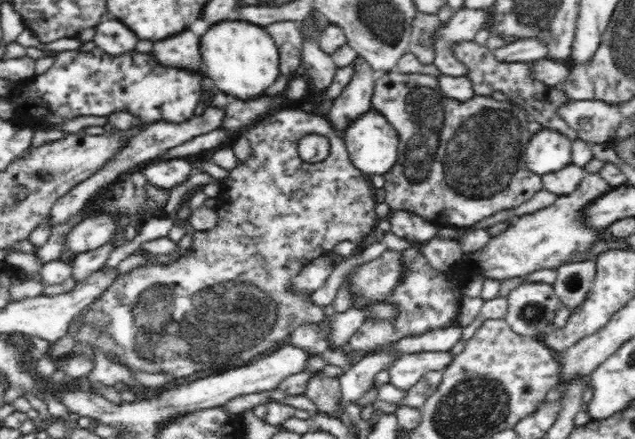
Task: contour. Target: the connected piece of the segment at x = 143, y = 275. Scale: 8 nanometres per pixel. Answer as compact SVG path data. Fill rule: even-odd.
M299 107L278 108L265 115L257 123L247 127L241 135L249 140L252 154L251 157L240 162L230 171L230 174L221 184L221 188L215 192L216 210L217 216L219 216L217 225L209 231L190 231L193 236L191 249L181 251L178 260L169 261L169 264L165 265L149 263L149 265L135 267L133 271L119 275L113 281L113 285L109 285L109 289L88 307L88 311L84 314L83 321L79 325L77 335L74 337L73 353L82 353L94 362L95 349L99 349L107 359L113 363L122 363L128 369L137 369L137 371L146 371L147 373L165 373L175 378L189 377L193 373L217 373L217 369L224 370L230 367L249 365L250 362L257 361L257 358L265 357L277 350L277 345L281 345L281 341L285 341L289 334L293 333L293 330L300 327L301 324L309 322L319 324L326 319L325 314L323 314L325 313L325 305L317 305L317 301L313 301L313 293L307 295L307 293L293 289L293 277L299 275L307 263L321 257L326 252L330 253L335 245L341 245L341 241L352 241L357 246L368 246L373 241L371 233L373 233L375 221L379 217L375 211L375 205L378 203L375 201L375 193L371 191L371 183L367 182L365 176L353 165L345 140L332 128L330 121L326 117L305 113ZM309 133L324 135L330 142L328 157L314 164L305 162L297 152L299 140Z

